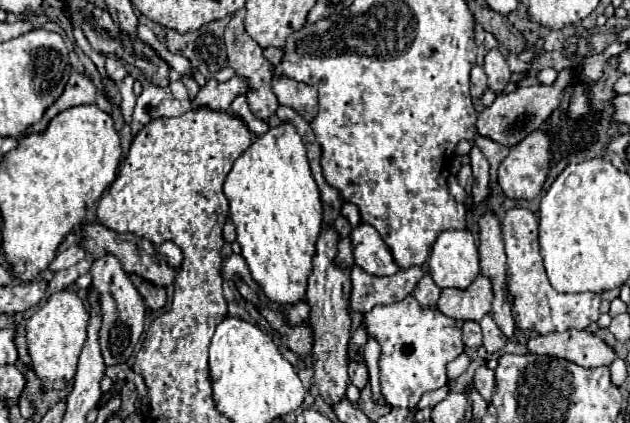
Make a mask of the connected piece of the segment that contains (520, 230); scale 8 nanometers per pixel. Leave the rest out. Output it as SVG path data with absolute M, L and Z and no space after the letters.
M511 208L501 222L501 234L507 254L507 290L513 296L511 312L515 318L515 326L519 330L533 330L537 334L565 332L569 328L585 330L591 322L597 322L601 298L597 292L559 294L549 284L549 278L543 268L543 258L539 254L537 228L537 216L529 208Z

